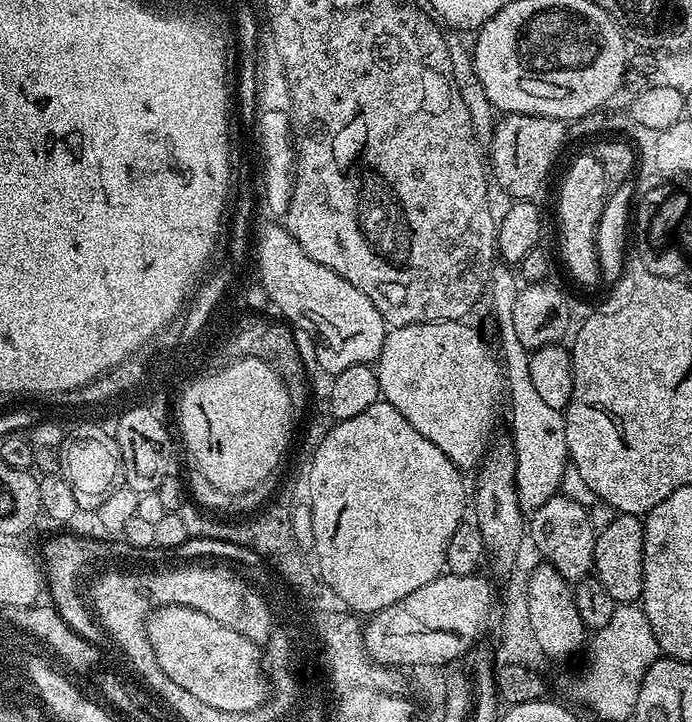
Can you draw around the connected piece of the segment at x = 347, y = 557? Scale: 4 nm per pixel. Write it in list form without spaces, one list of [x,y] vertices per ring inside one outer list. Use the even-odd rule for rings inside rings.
[[[378,402],[370,406],[370,410],[362,410],[362,414],[356,415],[355,418],[335,421],[326,438],[322,439],[322,444],[310,452],[310,458],[312,504],[316,504],[316,536],[320,539],[320,543],[316,546],[318,553],[316,560],[320,562],[318,575],[321,581],[326,582],[327,587],[328,584],[332,587],[333,594],[341,600],[339,603],[343,607],[354,610],[371,609],[378,613],[386,606],[394,606],[394,602],[406,598],[406,594],[414,594],[418,586],[426,586],[426,582],[434,582],[434,578],[442,575],[445,571],[446,548],[450,538],[466,516],[466,488],[464,492],[464,480],[460,477],[463,475],[461,469],[456,468],[454,462],[450,462],[450,458],[446,458],[446,454],[442,454],[442,450],[434,446],[434,442],[422,438],[422,434],[418,434],[418,430],[414,430],[414,426],[410,426],[410,422],[406,422],[406,418],[402,418],[402,414],[394,410],[394,406]]]

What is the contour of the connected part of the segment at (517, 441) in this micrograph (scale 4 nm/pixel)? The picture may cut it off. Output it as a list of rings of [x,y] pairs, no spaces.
[[[506,262],[492,265],[489,280],[489,301],[496,318],[500,340],[500,358],[504,363],[506,394],[510,398],[510,426],[512,428],[513,452],[516,456],[516,493],[523,511],[534,511],[542,503],[557,495],[561,478],[568,467],[568,447],[566,446],[563,413],[547,405],[539,393],[535,392],[530,377],[531,353],[522,345],[514,329],[514,303],[521,290],[521,283],[513,267]]]

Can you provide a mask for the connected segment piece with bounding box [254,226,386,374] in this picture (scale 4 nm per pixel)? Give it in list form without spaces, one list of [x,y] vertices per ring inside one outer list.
[[[287,227],[266,229],[260,236],[260,245],[255,245],[254,262],[255,258],[260,271],[258,281],[265,288],[271,307],[276,307],[289,325],[312,335],[316,360],[325,373],[335,374],[355,364],[372,364],[379,358],[386,325],[374,302],[358,286],[350,286],[346,278],[334,274],[330,266],[314,262]]]

